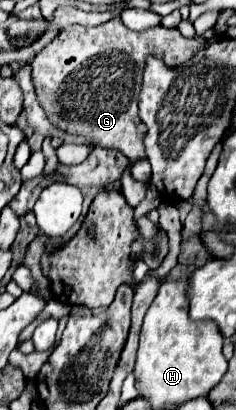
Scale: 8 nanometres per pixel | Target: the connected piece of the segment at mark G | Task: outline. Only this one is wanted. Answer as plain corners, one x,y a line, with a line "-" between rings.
119,16
111,18
109,22
103,22
101,26
69,26
61,30
59,36
51,44
47,44
31,62
35,94
53,126
59,126
59,122
65,120
65,132
75,130
75,134
81,134
89,144
121,150
127,158
131,158
131,162
135,162
145,156
143,150
145,126
141,124
141,136
139,136
139,108
137,108
137,94
141,92
141,74
143,74
145,58
159,56
167,66
179,66
181,62
187,62
193,54
203,49
204,42
209,44
211,41
211,37
207,35
196,35
188,39
177,28
165,28
165,26
155,26
143,32
129,30
119,20

